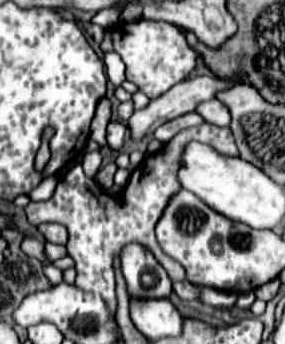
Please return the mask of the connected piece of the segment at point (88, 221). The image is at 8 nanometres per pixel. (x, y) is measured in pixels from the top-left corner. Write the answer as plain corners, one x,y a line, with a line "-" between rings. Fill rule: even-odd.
202,123
198,127
188,127
184,131
180,131
166,149
148,155
144,161
146,165
140,165
138,169
132,171
128,185
122,191
120,199
110,197
104,189
100,189
96,185
94,179
88,179
82,171
80,165
72,167
56,185
54,195
48,201
42,203
30,203
26,207
26,217
28,221
38,227
40,223
60,223
68,229
68,255
76,261
76,287
90,291
90,293
98,293
102,295
102,299
106,299
106,305
110,309
110,313
116,313
116,291
114,291
114,269
112,269
112,259
120,253
120,249
126,243
142,243
148,245
150,251
154,253
154,257
162,263
162,267
168,271
172,281
184,281
184,269
180,267
178,261
170,259
160,245
154,241
154,225
160,219
170,195
174,195
174,191
180,189
180,183
176,179
176,171
180,167
180,157
182,151
186,147
186,143
190,143
192,139
212,145
216,151
220,151
222,155
238,155
234,137
230,127
216,127
212,123

